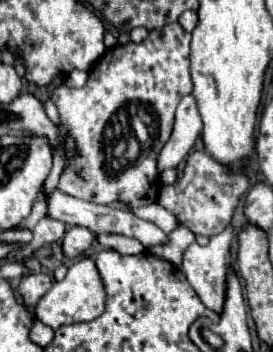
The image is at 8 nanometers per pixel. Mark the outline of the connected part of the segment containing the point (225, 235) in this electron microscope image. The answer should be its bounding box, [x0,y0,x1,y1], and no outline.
[183,224,235,314]

